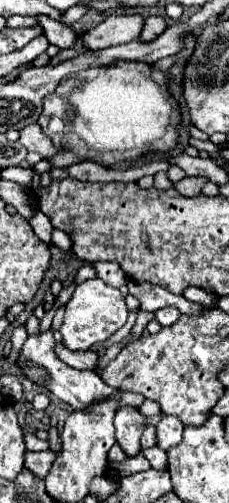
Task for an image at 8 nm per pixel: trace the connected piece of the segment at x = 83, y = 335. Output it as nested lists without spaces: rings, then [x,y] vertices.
[[[101,278],[87,280],[79,284],[73,292],[73,298],[65,306],[65,320],[61,326],[61,334],[65,340],[65,346],[69,350],[89,350],[97,342],[105,342],[111,334],[115,334],[127,320],[127,304],[123,294],[105,284]]]

